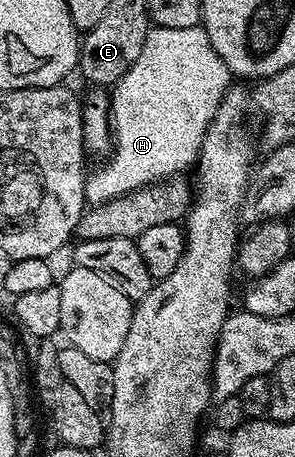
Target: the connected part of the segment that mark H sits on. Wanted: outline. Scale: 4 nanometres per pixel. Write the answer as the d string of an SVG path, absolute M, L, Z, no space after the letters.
M201 24L196 27L157 27L151 28L149 35L144 39L144 47L140 47L140 55L136 58L136 63L132 63L132 67L128 67L128 71L118 80L118 84L113 86L112 96L110 97L110 119L112 122L112 152L109 154L110 161L106 161L98 170L91 172L86 178L86 203L87 206L106 205L110 201L114 201L118 197L123 197L125 193L131 193L137 189L143 189L145 185L165 182L167 179L173 178L175 175L182 175L186 168L193 166L198 160L198 152L202 149L202 140L208 131L208 127L212 123L212 119L216 115L216 111L220 107L220 103L224 99L226 90L231 88L232 74L230 69L224 63L224 59L220 59L220 55L216 55L216 47L212 47L212 39L208 39L206 30Z

